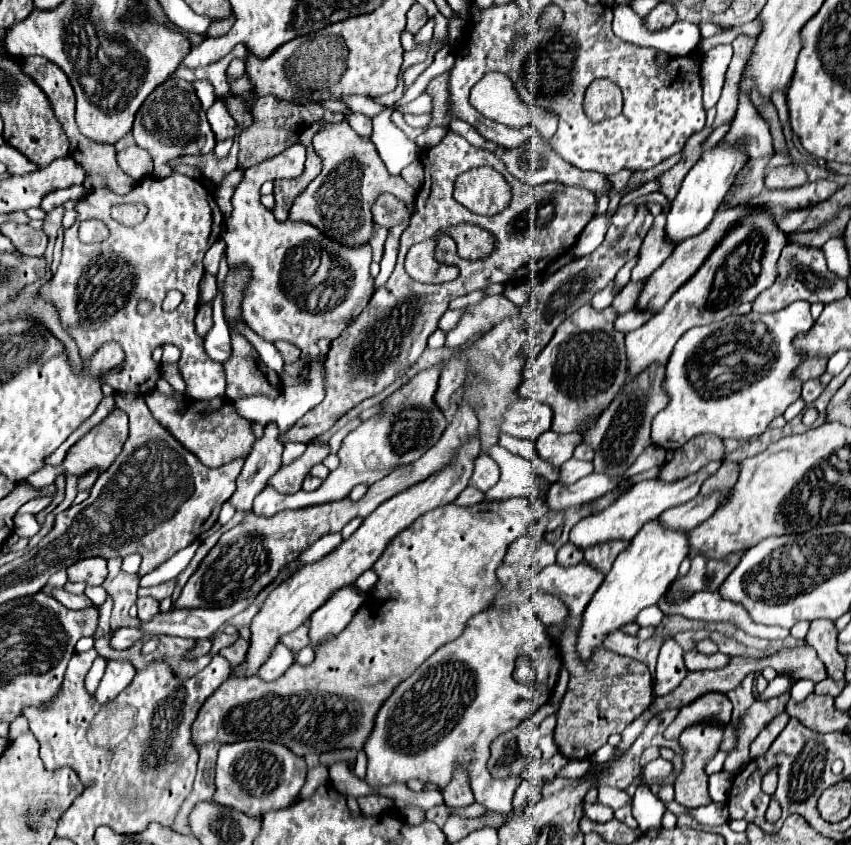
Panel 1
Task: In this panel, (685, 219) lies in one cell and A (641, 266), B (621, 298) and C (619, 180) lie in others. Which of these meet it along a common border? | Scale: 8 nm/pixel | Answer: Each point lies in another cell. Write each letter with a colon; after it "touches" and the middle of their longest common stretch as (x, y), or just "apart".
A: touches (664, 226)
B: apart
C: apart

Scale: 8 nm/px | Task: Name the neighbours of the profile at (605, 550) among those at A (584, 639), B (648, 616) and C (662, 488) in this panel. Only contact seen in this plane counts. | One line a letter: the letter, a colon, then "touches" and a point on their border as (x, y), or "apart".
A: touches (617, 556)
B: apart
C: touches (606, 542)

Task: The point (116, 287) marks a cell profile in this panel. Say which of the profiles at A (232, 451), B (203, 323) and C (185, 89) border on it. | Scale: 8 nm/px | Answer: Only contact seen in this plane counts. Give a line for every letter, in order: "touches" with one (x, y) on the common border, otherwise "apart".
A: touches (204, 400)
B: touches (194, 323)
C: touches (162, 177)

